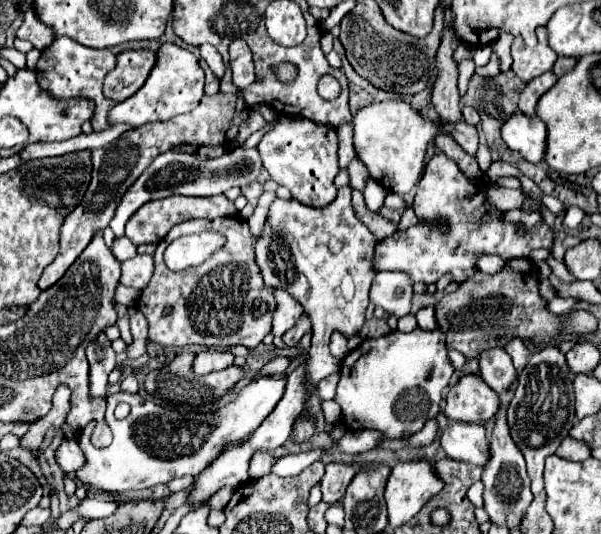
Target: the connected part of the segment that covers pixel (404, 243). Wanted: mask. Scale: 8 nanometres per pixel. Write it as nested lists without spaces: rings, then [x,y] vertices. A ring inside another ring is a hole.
[[[436,152],[428,160],[416,188],[412,210],[418,218],[448,218],[450,232],[442,234],[428,224],[418,224],[406,232],[392,234],[376,246],[376,272],[404,270],[412,276],[414,282],[426,284],[436,284],[444,274],[450,274],[454,284],[462,284],[476,274],[476,260],[484,254],[498,254],[502,260],[528,258],[534,248],[552,248],[554,242],[554,230],[546,222],[538,222],[536,226],[520,226],[518,222],[502,220],[506,212],[488,200],[484,186],[466,178],[458,164],[442,152]]]

